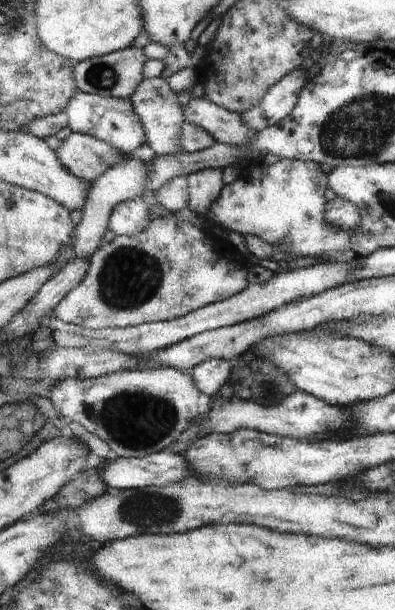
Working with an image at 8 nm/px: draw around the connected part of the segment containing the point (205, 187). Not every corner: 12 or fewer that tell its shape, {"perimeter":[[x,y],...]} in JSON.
{"perimeter":[[223,170],[187,177],[189,207],[202,214],[224,187]]}

